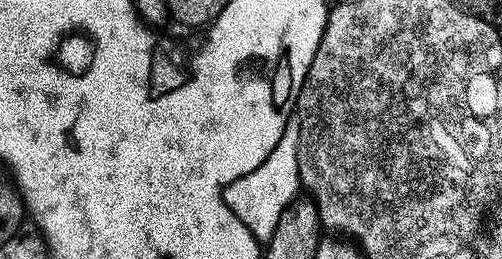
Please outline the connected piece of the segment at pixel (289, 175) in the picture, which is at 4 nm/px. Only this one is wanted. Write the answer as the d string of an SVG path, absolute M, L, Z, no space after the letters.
M285 127L274 150L259 161L252 172L242 175L232 184L228 184L224 191L226 206L242 223L253 232L255 238L267 240L280 220L281 213L286 206L295 201L294 194L300 190L297 172L297 144L299 132L297 127Z

